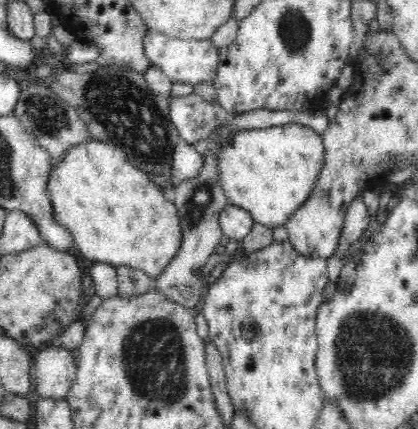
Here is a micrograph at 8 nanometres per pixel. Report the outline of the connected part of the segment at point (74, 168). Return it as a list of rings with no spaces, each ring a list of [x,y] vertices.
[[[92,139],[91,141],[76,145],[75,147],[70,147],[64,153],[62,160],[54,164],[46,188],[52,208],[54,209],[55,219],[72,235],[77,251],[93,262],[105,262],[113,264],[116,267],[119,265],[129,266],[133,269],[144,271],[150,278],[155,280],[156,277],[166,269],[167,264],[170,263],[171,259],[173,259],[174,255],[178,252],[182,240],[182,229],[176,205],[173,201],[167,200],[165,196],[163,196],[161,187],[154,184],[148,178],[147,173],[142,169],[135,167],[128,159],[128,155],[113,142]]]

